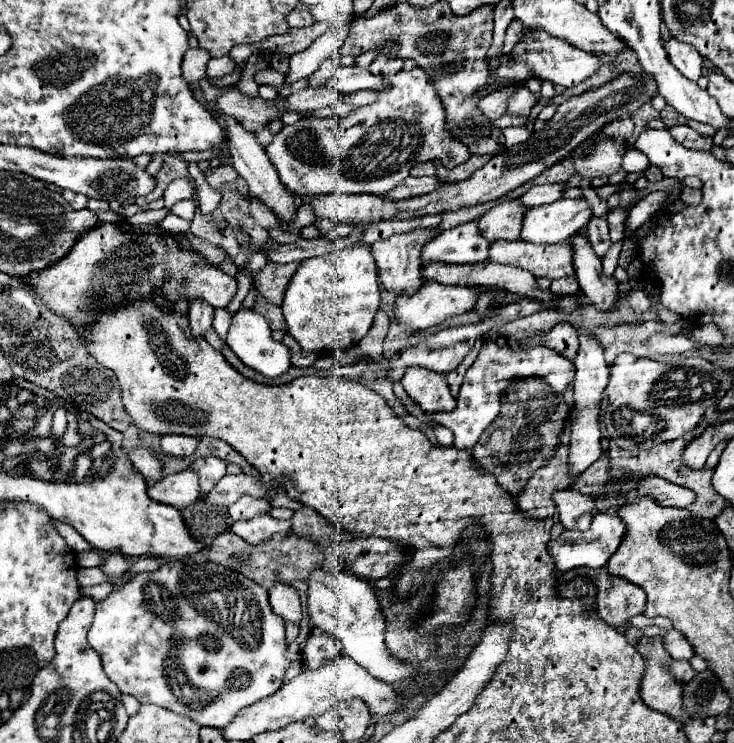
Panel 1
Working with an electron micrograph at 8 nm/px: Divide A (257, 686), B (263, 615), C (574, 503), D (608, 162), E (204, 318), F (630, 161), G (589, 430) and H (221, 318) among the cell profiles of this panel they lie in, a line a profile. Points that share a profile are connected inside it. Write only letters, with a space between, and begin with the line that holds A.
A B
C
D
E
F
G
H

